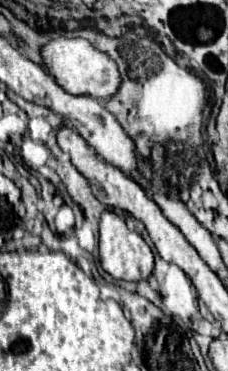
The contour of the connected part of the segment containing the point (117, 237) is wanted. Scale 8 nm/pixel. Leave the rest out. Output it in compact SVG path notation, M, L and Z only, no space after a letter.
M107 211L101 217L101 237L99 237L99 259L101 259L101 267L115 279L123 279L123 281L145 281L153 275L153 251L151 247L145 243L145 239L137 233L137 231L129 231L125 221L113 213Z

